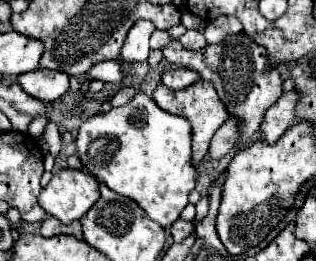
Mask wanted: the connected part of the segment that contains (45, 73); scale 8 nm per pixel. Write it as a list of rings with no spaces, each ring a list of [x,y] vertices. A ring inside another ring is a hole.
[[[36,69],[24,73],[18,77],[18,83],[26,93],[30,93],[34,99],[40,101],[56,101],[70,87],[70,79],[66,73],[50,71],[50,69]]]

